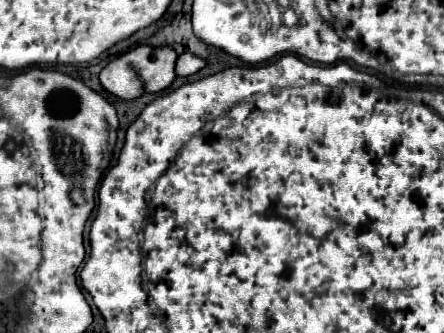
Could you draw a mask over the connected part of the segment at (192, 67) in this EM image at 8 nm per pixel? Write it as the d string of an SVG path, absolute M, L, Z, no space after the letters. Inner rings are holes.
M180 54L176 60L176 76L190 76L196 74L200 68L204 68L206 62L194 54Z

